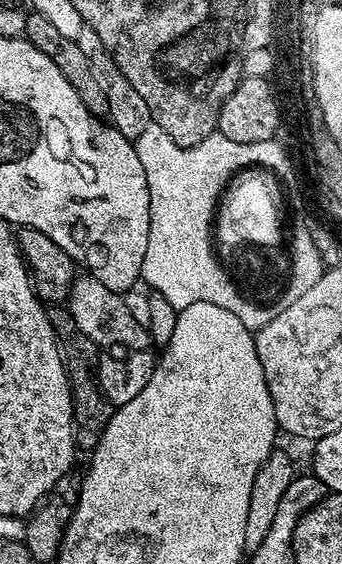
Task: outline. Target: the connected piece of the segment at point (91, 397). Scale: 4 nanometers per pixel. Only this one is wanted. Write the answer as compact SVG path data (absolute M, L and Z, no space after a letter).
M52 305L47 310L47 319L53 328L61 364L65 368L67 379L71 385L71 401L75 404L75 426L82 433L84 430L87 434L98 436L109 424L113 413L107 397L103 394L103 389L99 387L101 347L93 340L89 340L89 336L85 336L85 332L81 332L81 328L77 328L77 320L73 320L71 311L67 309L66 305Z

